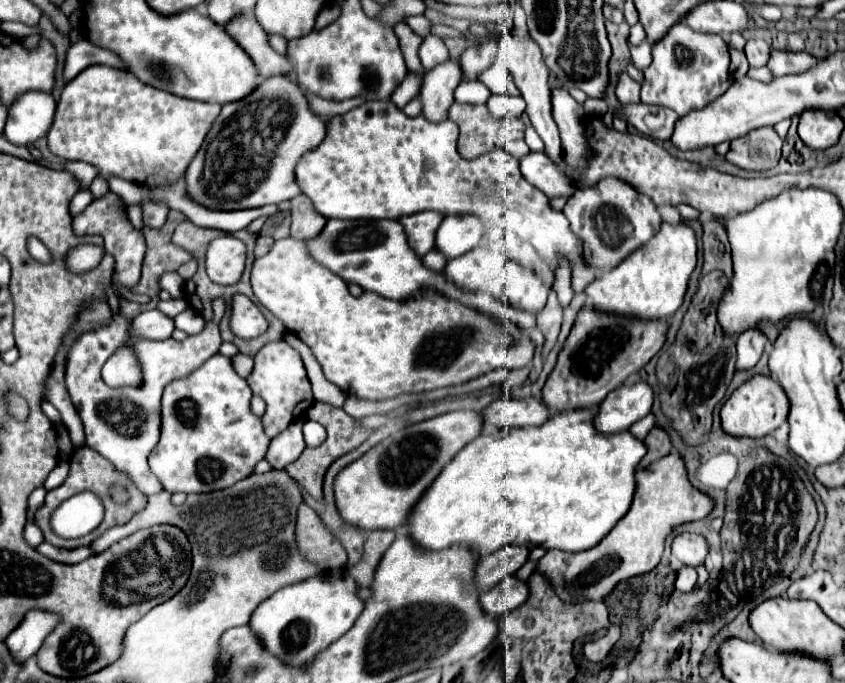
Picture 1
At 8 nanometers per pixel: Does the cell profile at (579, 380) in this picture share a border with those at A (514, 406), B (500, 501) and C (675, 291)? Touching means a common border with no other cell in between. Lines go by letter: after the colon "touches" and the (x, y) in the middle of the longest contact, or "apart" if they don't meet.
A: touches (545, 404)
B: touches (575, 409)
C: touches (624, 315)

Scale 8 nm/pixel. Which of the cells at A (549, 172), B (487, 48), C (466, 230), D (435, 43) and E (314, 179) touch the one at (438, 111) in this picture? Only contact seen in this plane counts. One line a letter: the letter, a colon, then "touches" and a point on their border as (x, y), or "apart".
A: apart
B: touches (461, 69)
C: apart
D: touches (436, 64)
E: touches (432, 120)

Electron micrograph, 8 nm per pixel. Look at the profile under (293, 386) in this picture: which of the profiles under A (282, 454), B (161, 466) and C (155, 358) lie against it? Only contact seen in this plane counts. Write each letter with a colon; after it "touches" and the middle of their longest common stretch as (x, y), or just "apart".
A: touches (287, 427)
B: touches (264, 430)
C: apart

